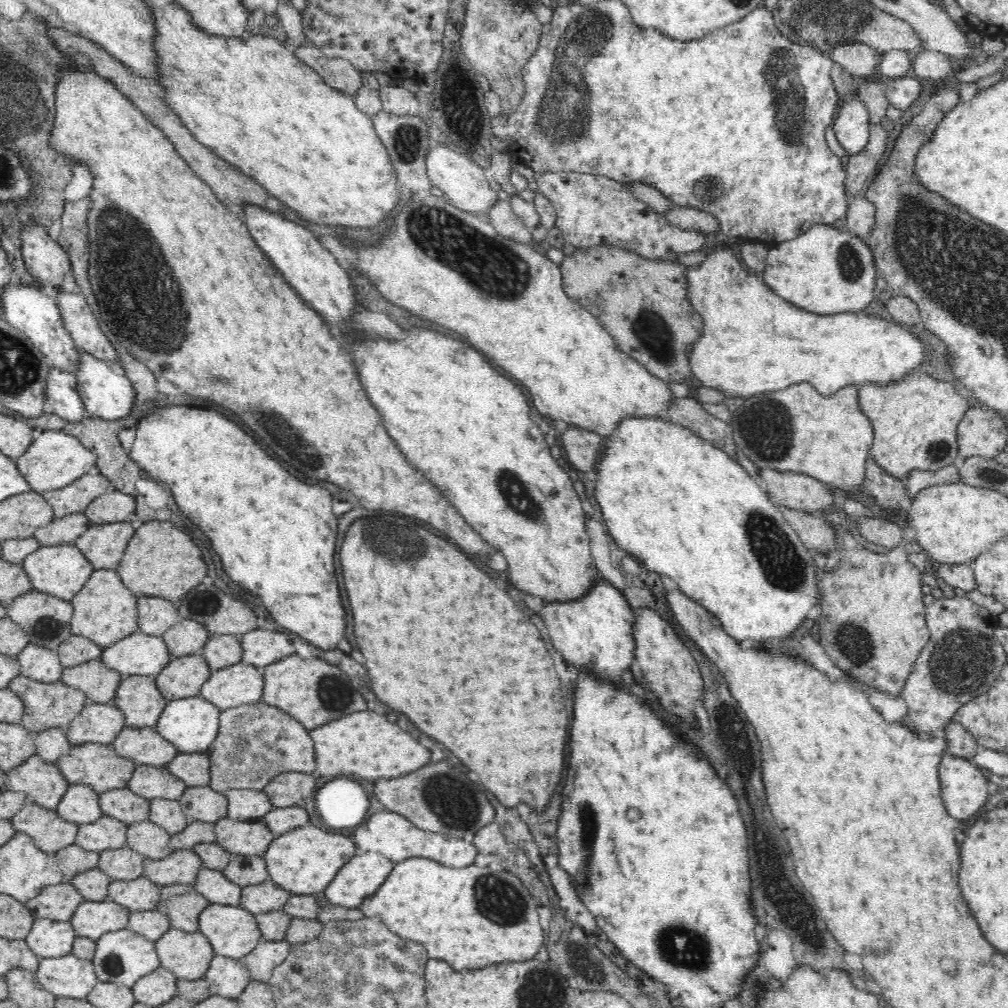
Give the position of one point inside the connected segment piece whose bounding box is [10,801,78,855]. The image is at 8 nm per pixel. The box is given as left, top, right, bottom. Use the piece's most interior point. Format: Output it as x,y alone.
50,832

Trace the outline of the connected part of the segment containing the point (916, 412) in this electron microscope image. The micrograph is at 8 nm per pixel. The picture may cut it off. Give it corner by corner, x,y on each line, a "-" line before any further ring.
908,374
904,380
882,386
868,384
858,390
858,406
862,413
870,420
873,429
873,443
869,450
872,462
886,470
888,474
905,480
914,470
936,471
953,465
958,452
958,422
962,420
964,412
974,404
973,400
958,386
946,381
938,380
926,374

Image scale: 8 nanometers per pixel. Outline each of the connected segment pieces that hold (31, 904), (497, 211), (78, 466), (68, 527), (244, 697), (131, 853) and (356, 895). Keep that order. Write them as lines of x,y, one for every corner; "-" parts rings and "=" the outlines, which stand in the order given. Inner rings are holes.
70,882
42,887
34,898
25,902
34,918
46,918
58,922
70,921
75,907
83,901
82,895
=
498,199
489,209
486,217
500,235
512,241
534,244
532,230
512,210
510,201
=
44,431
31,442
24,454
15,459
16,470
23,475
30,490
40,494
69,486
96,466
97,455
94,451
84,447
76,437
62,431
=
84,513
69,514
62,519
55,518
52,523
39,527
34,537
41,546
70,545
92,524
=
240,662
212,671
210,678
199,687
199,694
223,711
257,704
262,699
262,688
261,669
=
126,846
100,852
97,868
113,880
136,880
143,876
145,860
139,852
=
358,852
348,859
324,890
330,905
359,908
363,899
368,898
382,886
394,863
380,853

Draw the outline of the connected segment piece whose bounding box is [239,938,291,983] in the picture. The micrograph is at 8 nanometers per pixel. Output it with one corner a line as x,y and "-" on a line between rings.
262,938
258,946
250,952
250,955
239,960
249,970
252,980
269,983
271,971
283,962
290,946
285,940
273,942

